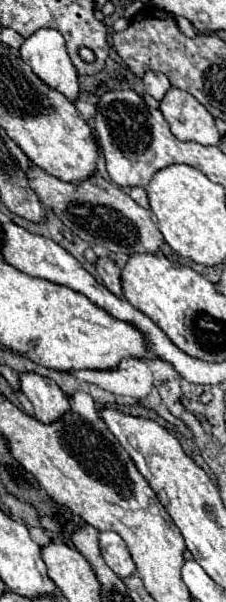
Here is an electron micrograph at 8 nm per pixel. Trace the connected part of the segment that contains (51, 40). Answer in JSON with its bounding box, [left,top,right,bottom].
[19,29,77,103]

